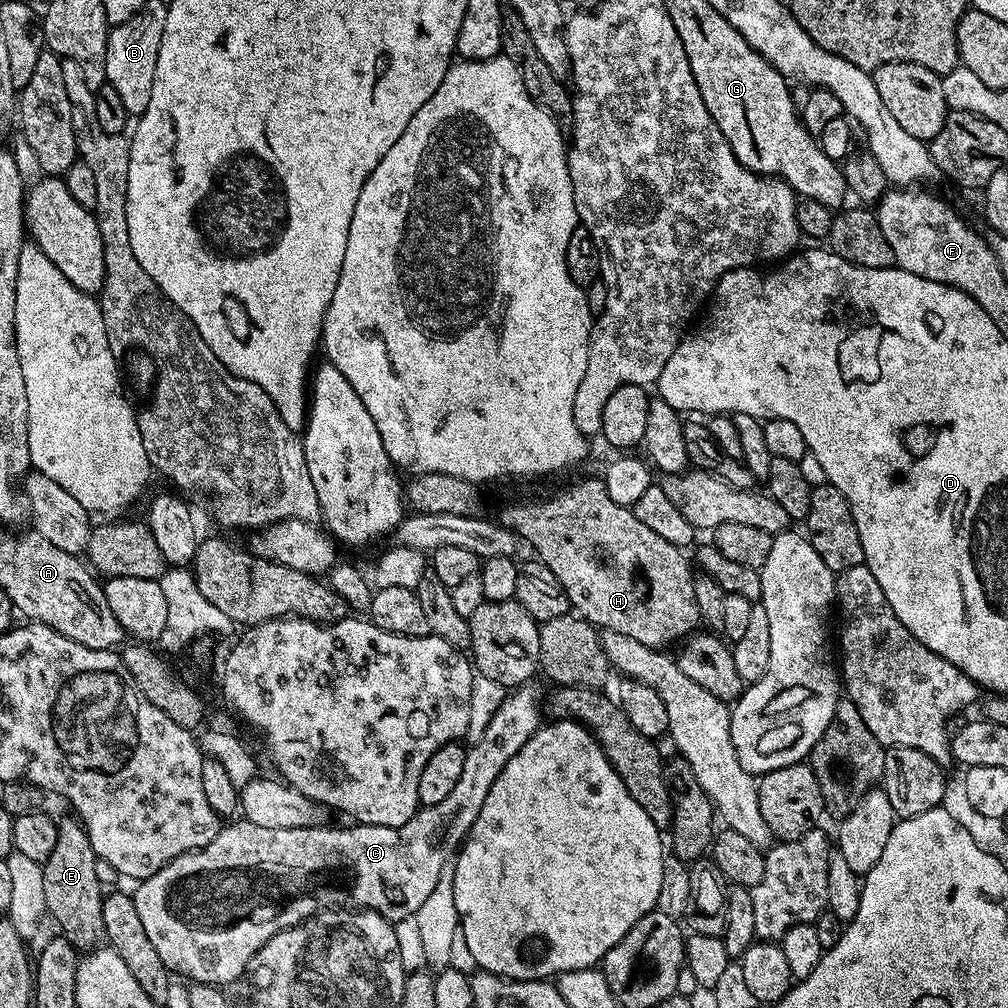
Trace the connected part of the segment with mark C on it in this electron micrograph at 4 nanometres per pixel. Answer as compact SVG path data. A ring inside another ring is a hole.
M529 682L526 684L517 684L515 688L511 689L505 695L504 701L502 702L502 706L498 706L498 710L494 712L494 718L490 718L490 726L486 726L486 730L482 730L482 738L478 738L477 740L471 741L470 747L468 748L468 753L466 754L466 766L462 766L462 774L458 777L458 782L454 786L453 792L447 796L444 801L438 802L438 806L423 806L421 807L415 814L414 818L410 818L410 822L406 822L400 828L391 828L390 826L374 826L373 824L358 824L353 823L351 825L352 828L332 828L333 826L325 826L322 828L287 828L286 830L274 830L267 826L254 826L254 822L250 822L249 820L240 818L237 819L237 824L230 824L234 822L228 822L221 827L220 832L216 835L216 837L211 840L208 845L204 848L196 848L192 852L183 852L178 858L174 858L170 863L166 866L162 866L162 870L158 870L153 876L150 878L146 878L145 880L139 881L135 885L136 892L133 891L131 893L132 901L134 902L134 906L138 906L138 918L142 922L143 928L146 930L147 936L150 937L150 942L154 946L154 950L158 950L158 958L162 958L162 962L166 967L171 970L173 973L181 972L184 976L189 976L187 979L189 981L195 982L197 984L215 984L217 986L229 986L228 984L232 984L235 982L236 979L239 978L240 975L247 973L249 971L252 959L256 957L258 954L258 950L262 950L262 946L266 946L266 942L270 942L270 938L274 938L274 934L278 934L282 930L286 930L287 928L293 928L294 926L298 926L303 920L308 920L311 916L315 916L317 912L327 912L329 910L363 910L366 912L377 912L379 916L385 916L387 920L391 920L393 922L397 920L401 920L402 918L406 918L407 916L415 916L416 911L418 910L418 906L422 906L422 902L426 902L426 898L429 894L431 894L434 890L434 886L438 886L438 878L442 874L442 866L446 866L450 863L450 861L455 857L459 847L464 842L464 837L468 835L468 831L474 826L474 822L478 818L478 810L482 810L482 802L486 802L486 794L490 794L490 786L494 786L494 778L498 778L498 774L502 774L502 770L506 766L506 762L510 762L510 758L514 758L514 754L518 754L518 750L522 750L522 746L526 746L526 742L530 742L530 738L532 735L535 734L542 726L542 719L540 720L540 712L542 716L542 709L545 707L546 704L546 688L543 688L542 685L536 684L537 682Z

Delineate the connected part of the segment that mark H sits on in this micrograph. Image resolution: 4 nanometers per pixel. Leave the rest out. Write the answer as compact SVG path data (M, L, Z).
M603 479L580 480L577 484L568 484L565 488L558 489L553 496L544 496L541 500L520 500L517 504L508 504L498 513L498 519L510 531L515 532L523 543L525 540L537 552L533 553L538 557L541 564L544 564L550 570L554 570L554 578L558 578L558 582L562 582L562 590L566 590L566 598L571 611L587 620L595 629L626 634L626 638L634 638L634 642L642 642L642 646L664 650L669 647L667 644L672 644L675 640L678 640L677 642L683 641L685 637L695 633L701 627L702 613L694 594L696 581L694 571L692 572L691 566L688 565L687 555L689 553L685 549L674 546L674 542L666 542L666 538L661 538L655 530L648 529L639 518L634 518L629 505L614 502L614 498L610 498L610 494L606 490Z

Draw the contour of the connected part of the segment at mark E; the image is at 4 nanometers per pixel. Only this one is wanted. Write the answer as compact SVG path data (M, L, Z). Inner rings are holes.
M61 819L58 823L58 839L50 858L43 862L46 882L46 906L50 920L57 924L59 935L66 937L78 950L91 950L104 940L102 906L105 893L100 892L100 872L90 846L90 838L79 819Z

